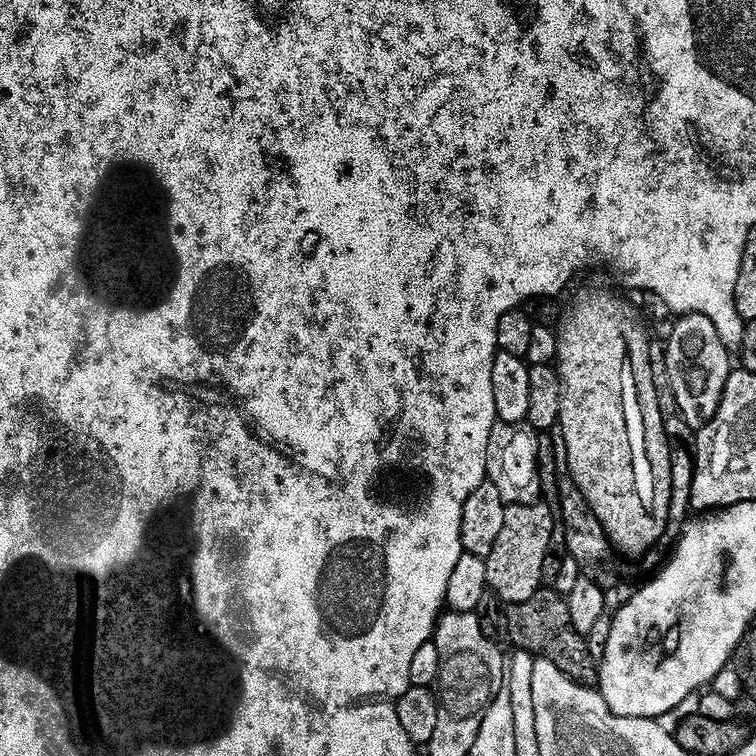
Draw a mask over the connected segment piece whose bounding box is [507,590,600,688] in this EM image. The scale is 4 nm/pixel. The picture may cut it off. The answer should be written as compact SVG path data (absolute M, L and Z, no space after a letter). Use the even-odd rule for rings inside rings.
M541 590L534 594L534 598L519 604L518 608L507 613L507 639L512 640L513 649L528 652L533 658L554 662L558 670L562 670L583 688L596 688L599 685L600 669L597 662L590 658L587 639L575 632L567 615L564 615L568 610L565 597L553 590Z

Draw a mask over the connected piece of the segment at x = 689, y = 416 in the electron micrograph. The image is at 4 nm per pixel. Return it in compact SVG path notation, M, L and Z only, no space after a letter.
M705 315L677 319L664 354L666 380L672 388L673 407L692 430L705 428L721 408L722 394L732 373L730 352L718 335L714 322Z

